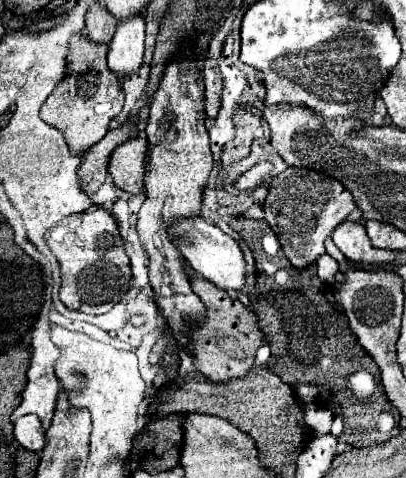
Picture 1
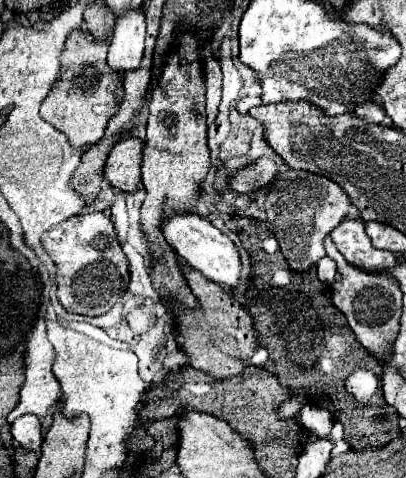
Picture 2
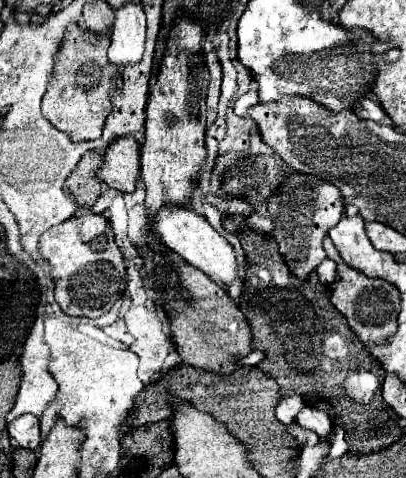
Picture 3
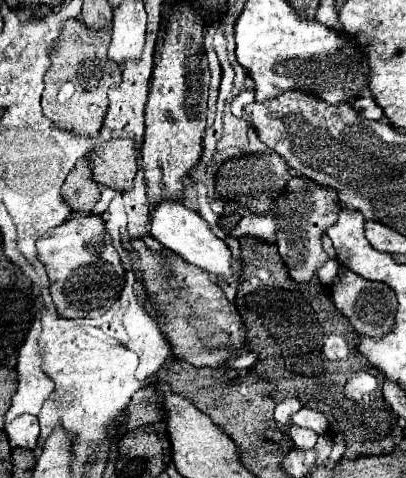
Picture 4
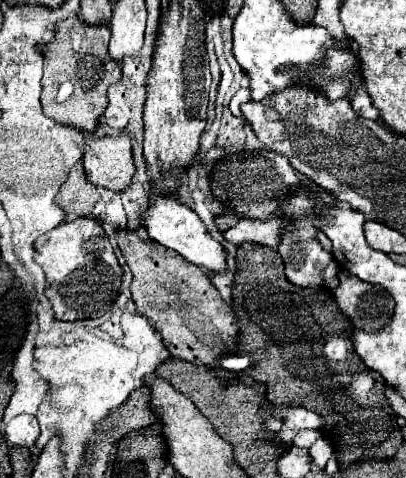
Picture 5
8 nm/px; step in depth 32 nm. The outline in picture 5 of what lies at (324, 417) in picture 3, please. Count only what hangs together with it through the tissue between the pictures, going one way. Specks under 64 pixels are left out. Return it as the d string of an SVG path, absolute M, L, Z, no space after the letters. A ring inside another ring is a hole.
M288 408L282 412L282 430L280 430L280 440L284 444L292 444L294 442L294 436L300 432L300 430L320 430L320 416L316 412L310 412L310 410L304 410L304 408Z

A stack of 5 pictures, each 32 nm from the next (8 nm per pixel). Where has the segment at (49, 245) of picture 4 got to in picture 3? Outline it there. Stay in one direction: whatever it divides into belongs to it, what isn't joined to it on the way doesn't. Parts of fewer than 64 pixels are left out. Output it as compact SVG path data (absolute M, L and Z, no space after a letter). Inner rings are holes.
M88 212L52 226L40 236L38 250L50 264L54 300L64 314L98 318L122 298L126 288L126 266L118 246L114 244L114 234L108 226L108 220L102 214Z

